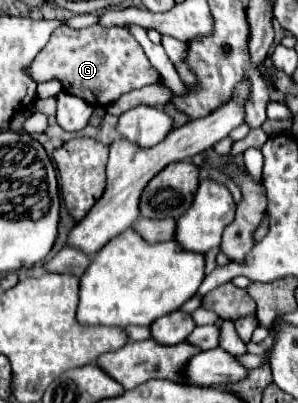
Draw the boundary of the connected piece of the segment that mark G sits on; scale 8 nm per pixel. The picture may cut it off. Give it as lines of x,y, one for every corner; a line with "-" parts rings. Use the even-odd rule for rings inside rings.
68,26
56,28
48,44
34,58
30,76
36,82
58,78
68,94
78,96
92,106
108,106
122,94
156,84
160,80
160,74
152,68
142,46
130,36
126,28
102,26
90,26
82,30

